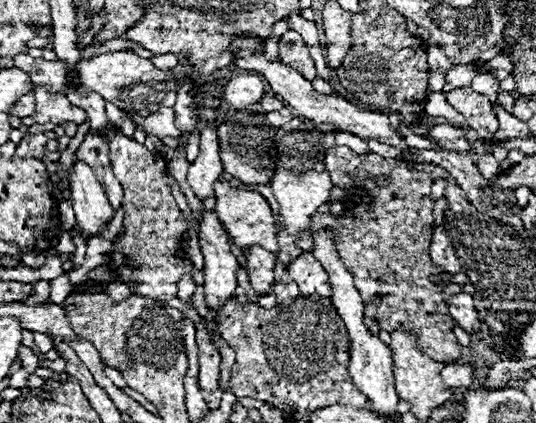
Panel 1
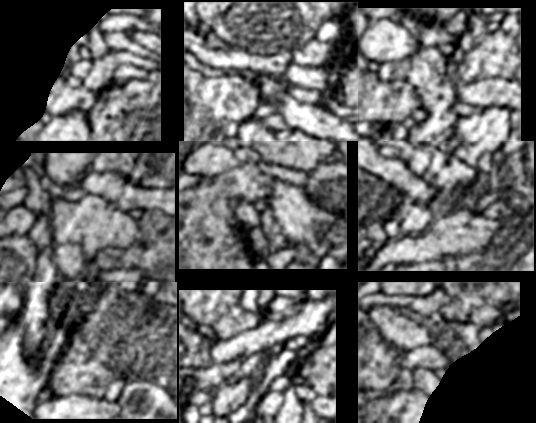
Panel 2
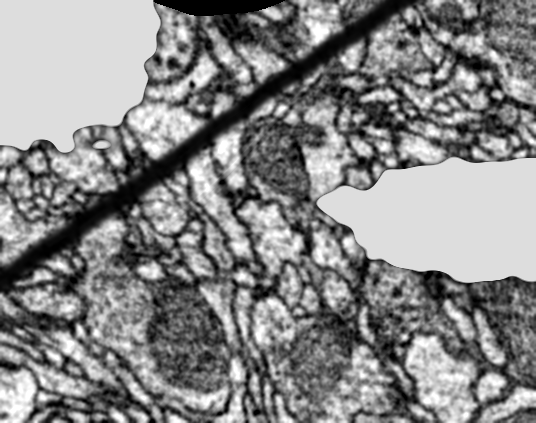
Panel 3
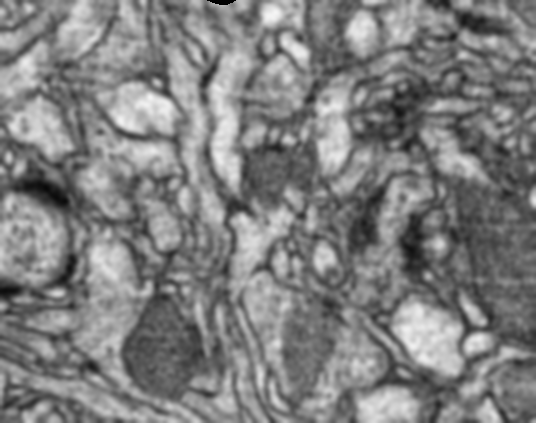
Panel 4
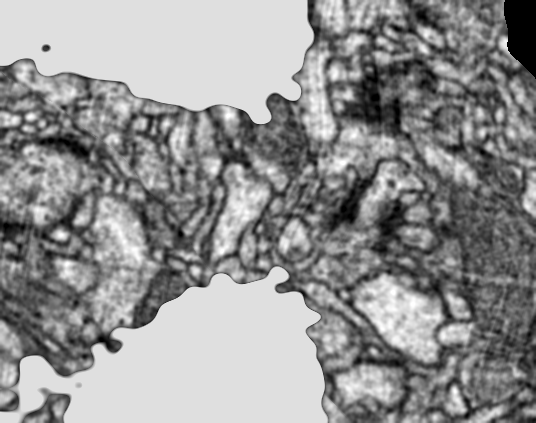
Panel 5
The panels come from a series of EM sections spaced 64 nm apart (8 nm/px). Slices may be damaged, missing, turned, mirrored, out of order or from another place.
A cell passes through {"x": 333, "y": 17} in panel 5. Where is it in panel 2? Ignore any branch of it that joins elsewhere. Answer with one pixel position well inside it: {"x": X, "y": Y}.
{"x": 394, "y": 328}

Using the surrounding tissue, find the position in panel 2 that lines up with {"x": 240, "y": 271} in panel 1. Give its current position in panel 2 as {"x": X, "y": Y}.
{"x": 271, "y": 121}

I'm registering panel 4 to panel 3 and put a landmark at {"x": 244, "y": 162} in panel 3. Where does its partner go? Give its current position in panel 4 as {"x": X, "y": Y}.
{"x": 243, "y": 177}

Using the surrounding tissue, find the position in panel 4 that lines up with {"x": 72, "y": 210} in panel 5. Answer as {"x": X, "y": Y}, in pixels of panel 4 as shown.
{"x": 68, "y": 271}

